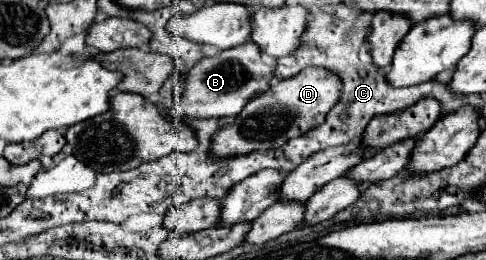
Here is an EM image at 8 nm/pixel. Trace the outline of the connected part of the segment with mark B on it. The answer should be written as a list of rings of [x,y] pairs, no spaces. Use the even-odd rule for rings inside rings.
[[[252,42],[240,44],[230,50],[222,50],[214,58],[204,58],[196,62],[186,72],[184,86],[174,92],[174,104],[168,108],[168,114],[174,120],[238,116],[246,102],[268,90],[268,78],[272,76],[272,70],[272,66],[264,64],[258,46]]]

